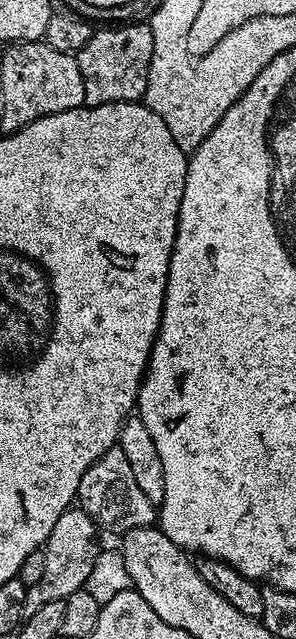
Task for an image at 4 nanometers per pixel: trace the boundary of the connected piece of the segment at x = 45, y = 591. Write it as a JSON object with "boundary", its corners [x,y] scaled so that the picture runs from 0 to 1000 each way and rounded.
{"boundary":[[[267,792],[230,795],[199,811],[199,817],[186,817],[186,829],[172,829],[145,853],[155,867],[145,898],[132,911],[84,923],[88,966],[108,967],[135,961],[162,945],[216,941],[220,934],[291,919],[314,878],[334,865],[334,854],[314,847],[328,833],[334,834],[331,822]]]}

